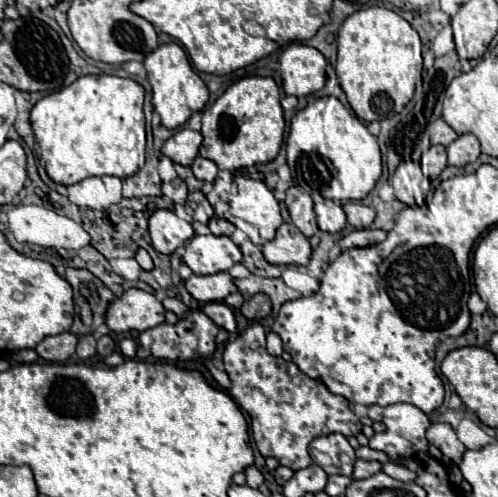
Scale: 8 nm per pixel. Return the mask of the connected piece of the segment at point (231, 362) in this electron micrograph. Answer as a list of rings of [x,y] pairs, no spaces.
[[[255,324],[237,334],[225,348],[225,372],[231,378],[229,394],[249,414],[251,434],[257,450],[267,458],[273,456],[281,466],[301,470],[311,464],[307,446],[315,436],[341,432],[355,436],[361,432],[361,420],[349,410],[349,400],[331,394],[319,380],[305,376],[293,362],[275,358],[265,350],[265,330]]]

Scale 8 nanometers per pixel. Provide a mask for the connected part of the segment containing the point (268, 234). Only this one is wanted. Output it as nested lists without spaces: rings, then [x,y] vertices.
[[[241,174],[231,176],[229,180],[217,178],[215,188],[207,198],[213,204],[217,218],[225,218],[231,224],[235,224],[257,246],[263,246],[269,240],[273,240],[277,228],[283,224],[283,218],[281,218],[281,212],[279,212],[279,202],[273,196],[273,190],[263,180],[255,180],[255,178],[241,176]]]

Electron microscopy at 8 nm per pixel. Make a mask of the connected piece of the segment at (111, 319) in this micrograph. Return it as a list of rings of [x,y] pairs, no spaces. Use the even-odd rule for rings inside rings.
[[[129,288],[127,292],[123,292],[123,296],[111,302],[111,308],[107,308],[105,324],[113,332],[143,332],[165,322],[163,314],[165,308],[153,294],[139,288]]]

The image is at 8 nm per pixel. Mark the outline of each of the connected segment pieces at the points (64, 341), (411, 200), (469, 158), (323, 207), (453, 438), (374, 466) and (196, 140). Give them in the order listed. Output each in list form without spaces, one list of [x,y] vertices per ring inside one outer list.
[[[61,332],[55,336],[47,336],[37,344],[37,354],[49,362],[65,362],[75,354],[77,336],[71,332]]]
[[[402,160],[392,176],[395,197],[407,206],[422,206],[431,189],[419,162]]]
[[[461,134],[455,142],[447,146],[447,156],[449,164],[453,166],[465,166],[469,162],[475,162],[481,154],[479,140],[473,134]]]
[[[323,200],[315,204],[317,222],[323,232],[341,232],[347,226],[347,216],[341,208],[341,204],[335,204],[333,200]]]
[[[431,424],[429,430],[427,430],[427,440],[429,440],[429,444],[433,444],[441,450],[443,462],[447,466],[461,464],[465,446],[457,438],[457,434],[453,432],[453,428],[449,424]]]
[[[357,460],[355,470],[353,470],[353,478],[369,478],[369,476],[377,474],[381,468],[383,468],[383,464],[377,460]]]
[[[183,128],[163,144],[161,152],[163,152],[163,156],[169,156],[173,162],[189,166],[195,160],[195,156],[199,154],[201,140],[203,138],[199,132],[195,132],[191,128]]]

